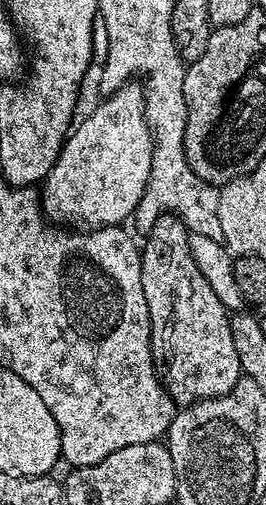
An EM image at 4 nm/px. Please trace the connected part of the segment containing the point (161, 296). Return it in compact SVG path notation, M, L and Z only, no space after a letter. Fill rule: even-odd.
M162 216L153 225L153 229L148 231L149 243L141 250L141 279L143 296L147 296L149 336L153 344L153 353L157 356L165 353L169 357L165 370L163 366L163 381L174 403L181 408L190 406L192 402L201 402L204 398L214 398L231 392L231 388L235 388L235 384L243 376L239 352L235 352L231 336L230 311L225 309L224 304L212 291L211 284L204 279L199 265L192 258L190 235L180 218Z

